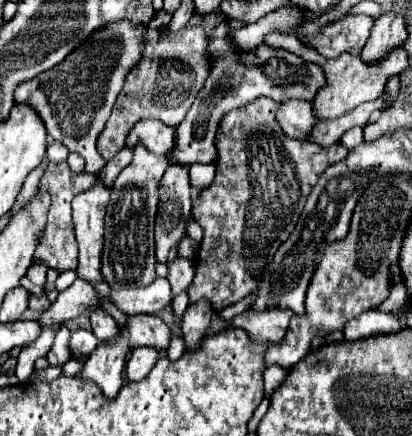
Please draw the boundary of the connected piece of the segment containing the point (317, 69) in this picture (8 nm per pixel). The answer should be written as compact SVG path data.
M221 22L215 26L209 38L209 50L207 50L209 78L205 80L205 86L199 90L185 120L177 126L177 142L173 146L173 154L167 154L171 162L211 164L217 158L215 132L219 128L221 118L229 110L247 106L249 102L255 102L261 96L273 98L275 102L283 102L289 98L313 100L315 92L321 86L325 86L325 76L321 66L305 62L303 58L287 50L271 48L267 44L257 46L257 50L237 50L237 46L229 42L229 34L231 34L229 24Z

